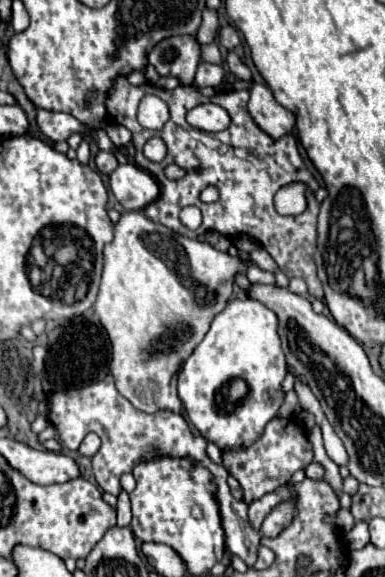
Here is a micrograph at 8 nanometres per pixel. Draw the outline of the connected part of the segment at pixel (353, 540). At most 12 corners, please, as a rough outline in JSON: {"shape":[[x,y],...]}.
{"shape":[[367,522],[357,524],[345,534],[351,550],[363,548],[369,542]]}

